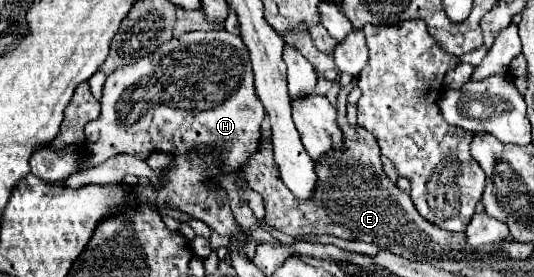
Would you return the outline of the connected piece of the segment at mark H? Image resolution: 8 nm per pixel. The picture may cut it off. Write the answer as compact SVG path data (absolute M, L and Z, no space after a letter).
M188 31L180 39L162 43L154 53L150 53L150 57L118 67L106 77L100 103L100 117L86 125L86 153L80 155L74 147L66 147L62 151L56 151L54 147L38 149L30 157L32 175L42 177L44 181L64 181L68 175L78 173L82 165L94 167L120 153L148 159L154 151L164 151L174 157L194 151L204 163L212 163L218 173L230 175L244 167L248 157L258 151L260 123L266 117L266 111L254 93L250 51L242 43L240 35L232 35L228 31Z

